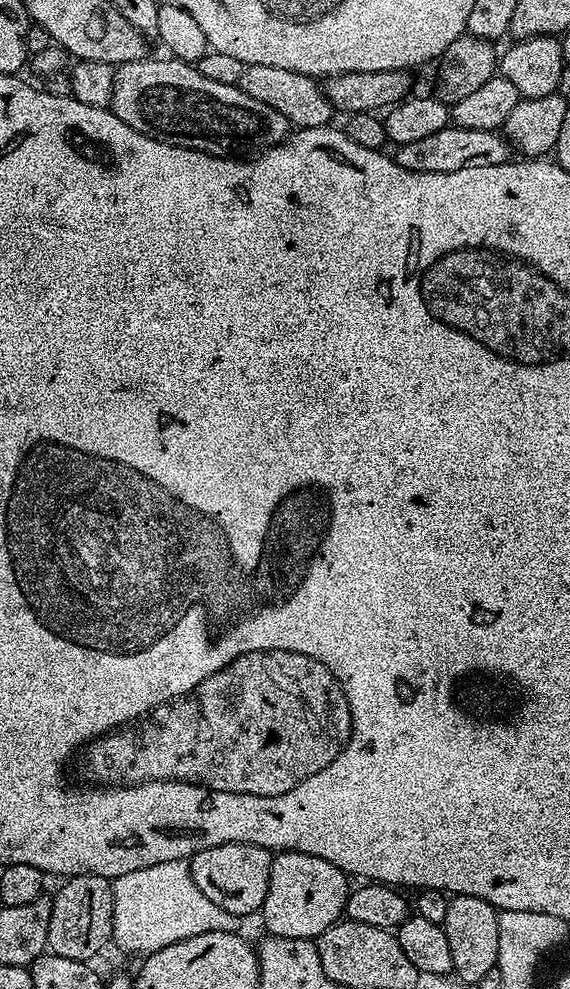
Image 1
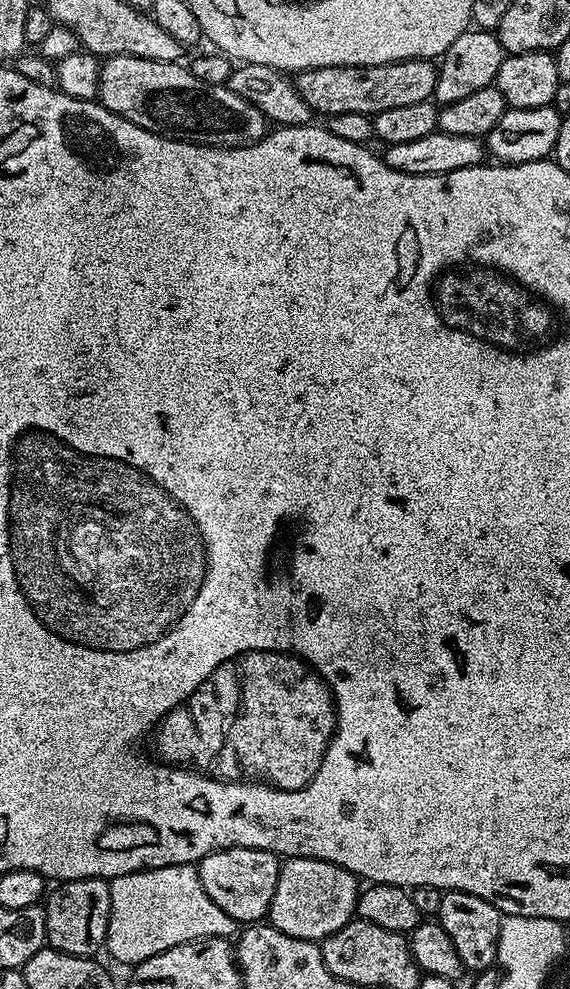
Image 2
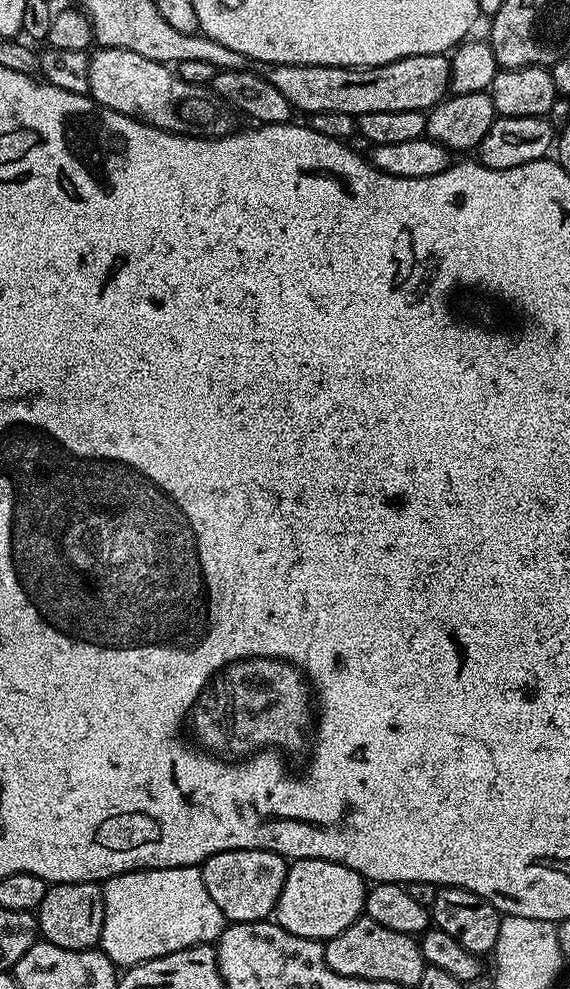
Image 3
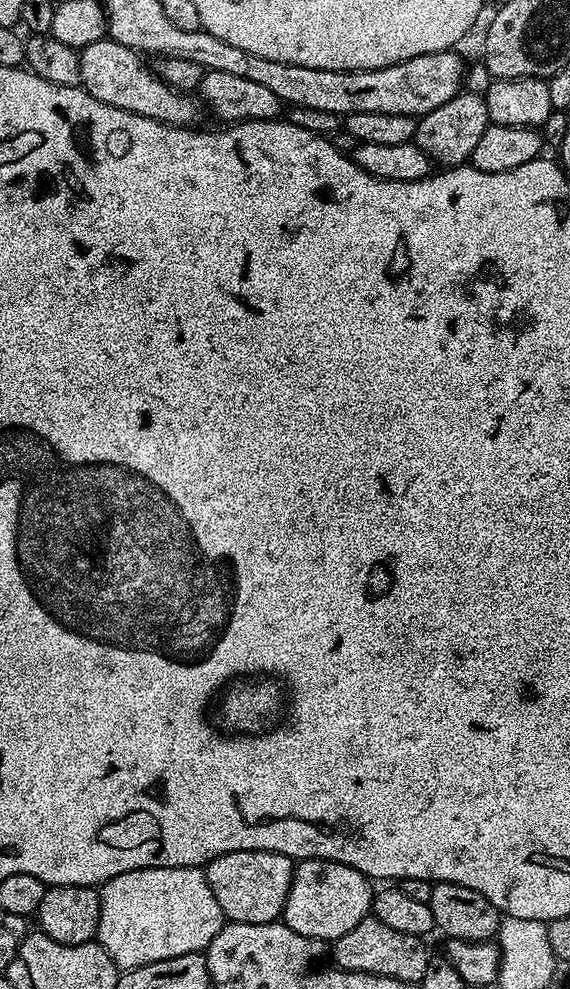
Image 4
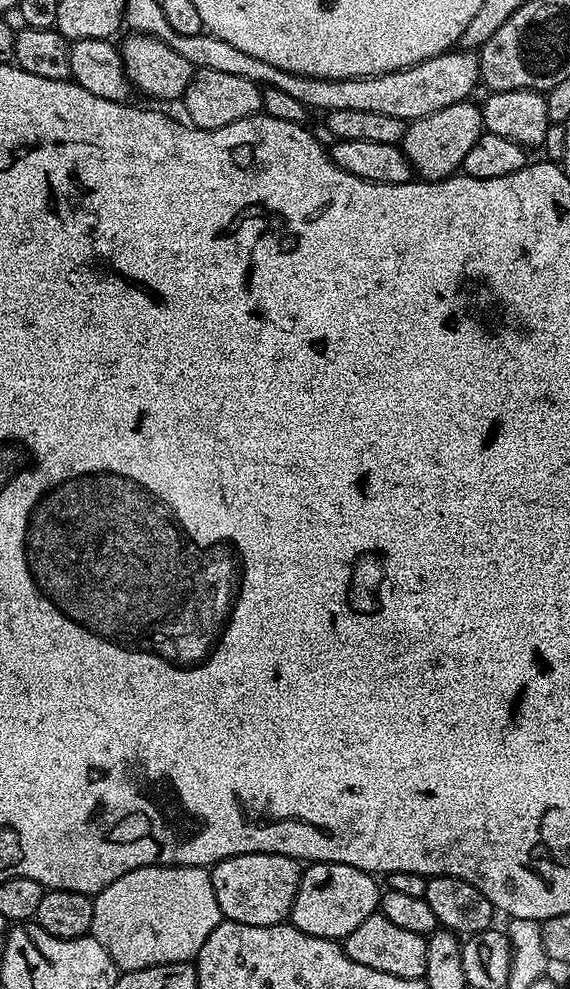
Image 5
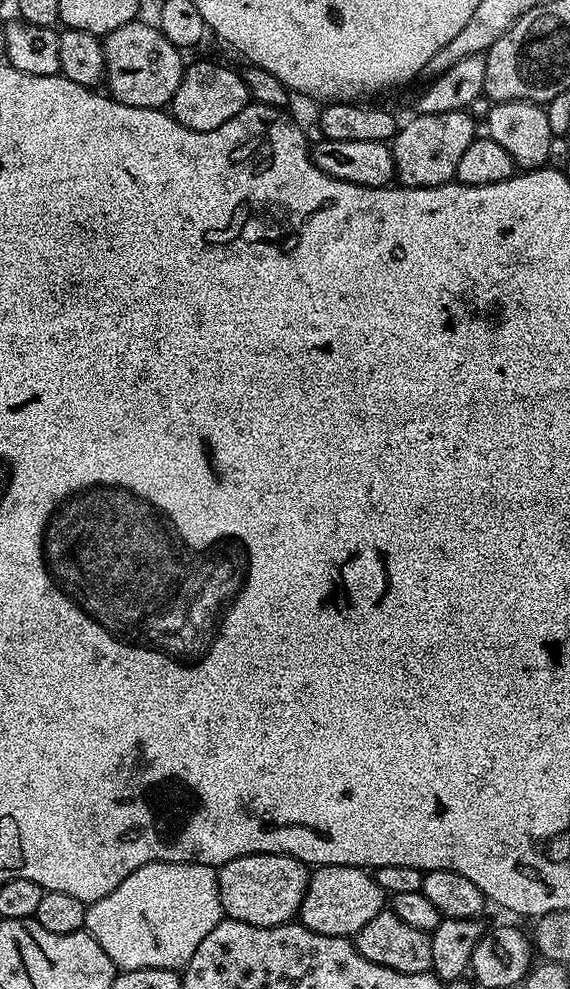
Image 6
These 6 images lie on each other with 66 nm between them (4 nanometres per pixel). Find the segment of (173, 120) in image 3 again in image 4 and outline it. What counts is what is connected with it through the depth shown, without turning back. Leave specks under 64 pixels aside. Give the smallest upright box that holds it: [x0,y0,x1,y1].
[79,38,206,128]

